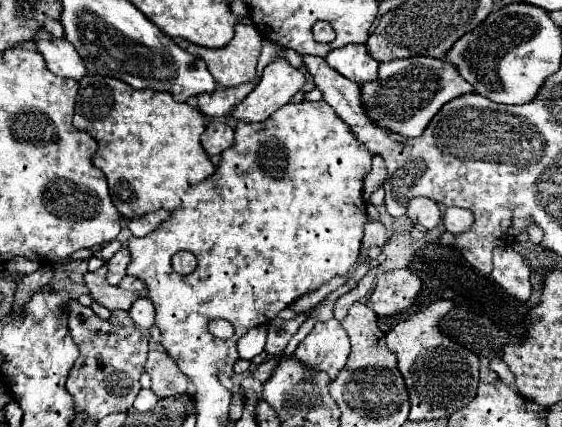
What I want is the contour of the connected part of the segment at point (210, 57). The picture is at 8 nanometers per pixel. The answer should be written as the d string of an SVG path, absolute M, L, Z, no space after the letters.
M238 23L234 29L232 41L222 49L206 49L206 47L194 45L194 43L184 41L184 39L176 39L176 45L182 47L184 51L188 51L190 55L204 59L208 65L208 71L212 73L216 83L220 83L224 87L236 87L236 85L248 83L256 77L256 61L258 61L260 49L262 49L262 37L258 35L258 31L252 23Z

